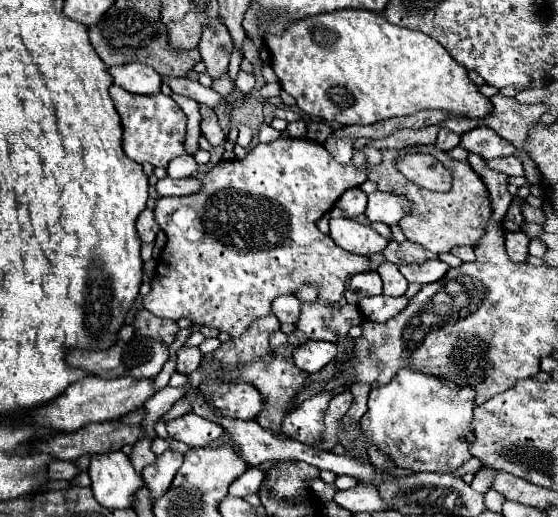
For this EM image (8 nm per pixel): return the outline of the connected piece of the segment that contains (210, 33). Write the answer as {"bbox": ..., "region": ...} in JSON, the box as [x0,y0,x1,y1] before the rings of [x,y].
{"bbox":[199,16,233,80],"region":[[[219,16],[203,28],[199,52],[203,62],[207,64],[207,74],[215,80],[227,72],[229,56],[233,50],[233,40],[227,32],[227,26],[219,20]]]}

